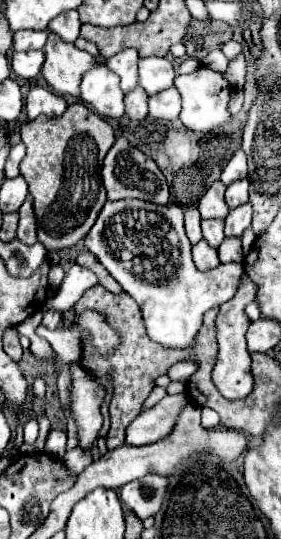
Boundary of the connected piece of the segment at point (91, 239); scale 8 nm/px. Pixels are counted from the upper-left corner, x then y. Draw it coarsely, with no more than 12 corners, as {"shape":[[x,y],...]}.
{"shape":[[107,200],[83,242],[147,336],[193,346],[243,264],[195,268],[183,210]]}

